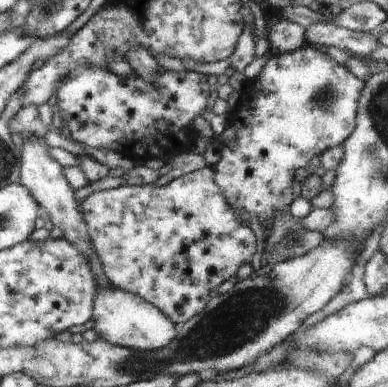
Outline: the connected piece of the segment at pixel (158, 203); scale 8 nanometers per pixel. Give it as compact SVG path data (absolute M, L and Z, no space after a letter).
M206 165L173 179L166 186L123 185L92 192L82 201L84 211L81 214L88 226L90 242L102 262L109 284L144 298L177 326L202 312L211 293L236 275L238 268L250 264L256 253L254 232L235 216L214 175L215 170Z

